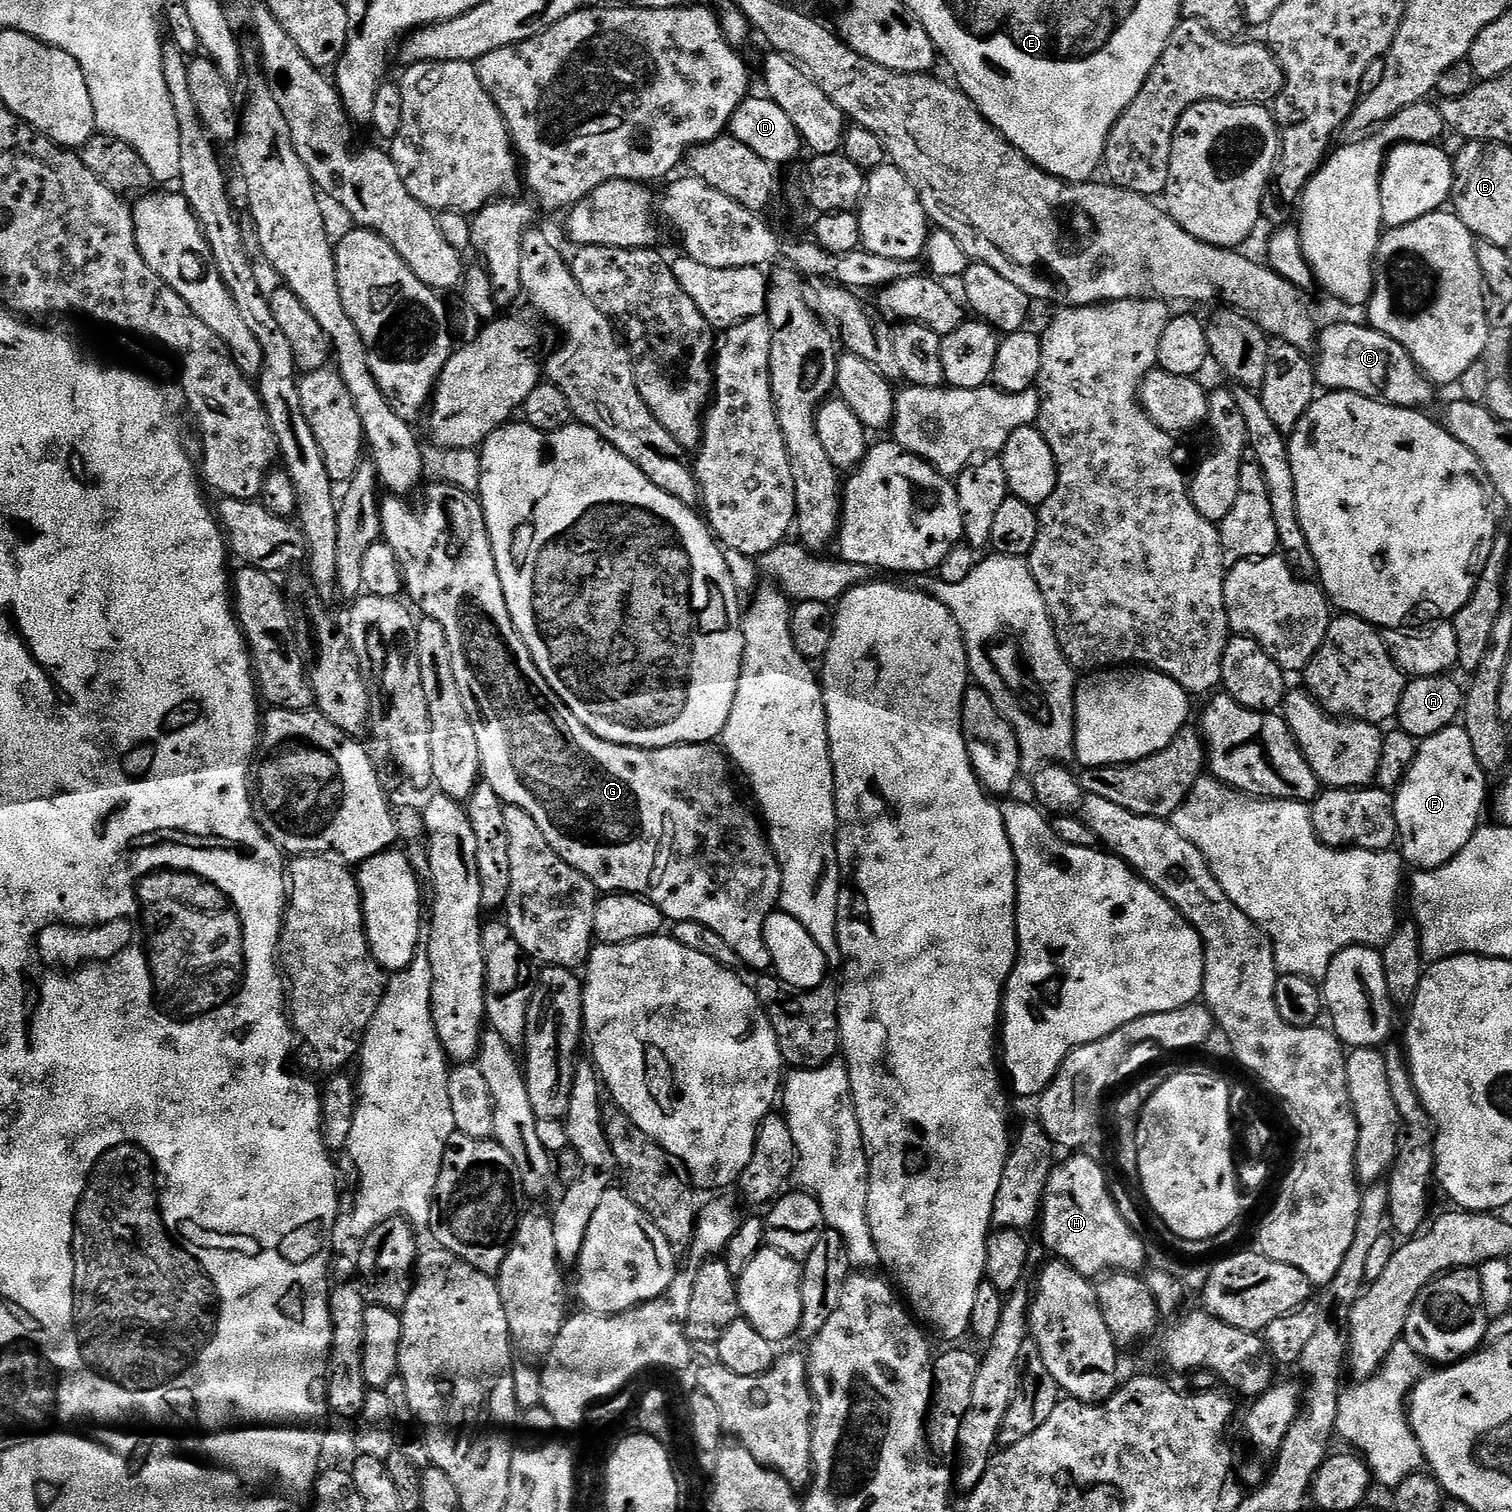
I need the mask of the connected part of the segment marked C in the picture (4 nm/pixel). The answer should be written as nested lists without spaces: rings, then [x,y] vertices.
[[[1364,322],[1332,324],[1325,332],[1323,329],[1318,336],[1314,367],[1316,382],[1321,389],[1329,392],[1353,392],[1371,400],[1381,399],[1399,408],[1424,410],[1437,392],[1432,381],[1424,375],[1424,371],[1401,344]]]

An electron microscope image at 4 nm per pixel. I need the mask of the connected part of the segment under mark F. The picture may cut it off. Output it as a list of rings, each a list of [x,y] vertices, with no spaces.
[[[1455,724],[1443,728],[1438,734],[1425,737],[1417,745],[1415,760],[1393,797],[1398,851],[1405,865],[1414,866],[1413,869],[1417,871],[1438,869],[1452,860],[1461,848],[1466,846],[1466,842],[1479,828],[1482,810],[1484,808],[1485,811],[1488,802],[1486,780],[1488,774],[1482,770],[1481,764],[1475,757],[1470,736],[1463,725]]]

